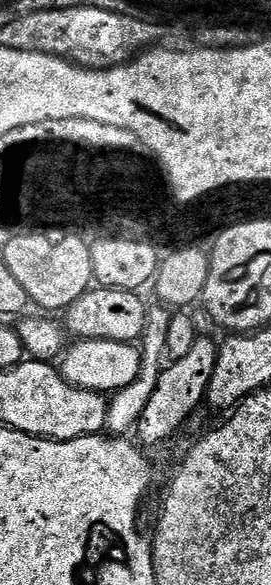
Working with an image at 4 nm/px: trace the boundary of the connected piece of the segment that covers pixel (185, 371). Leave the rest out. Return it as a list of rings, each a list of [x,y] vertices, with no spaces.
[[[200,335],[184,358],[173,360],[169,364],[170,367],[168,365],[160,370],[154,395],[151,395],[134,428],[134,437],[137,437],[135,440],[141,446],[166,444],[195,415],[196,408],[205,402],[210,379],[214,375],[217,352],[217,342],[214,343],[210,338]]]

